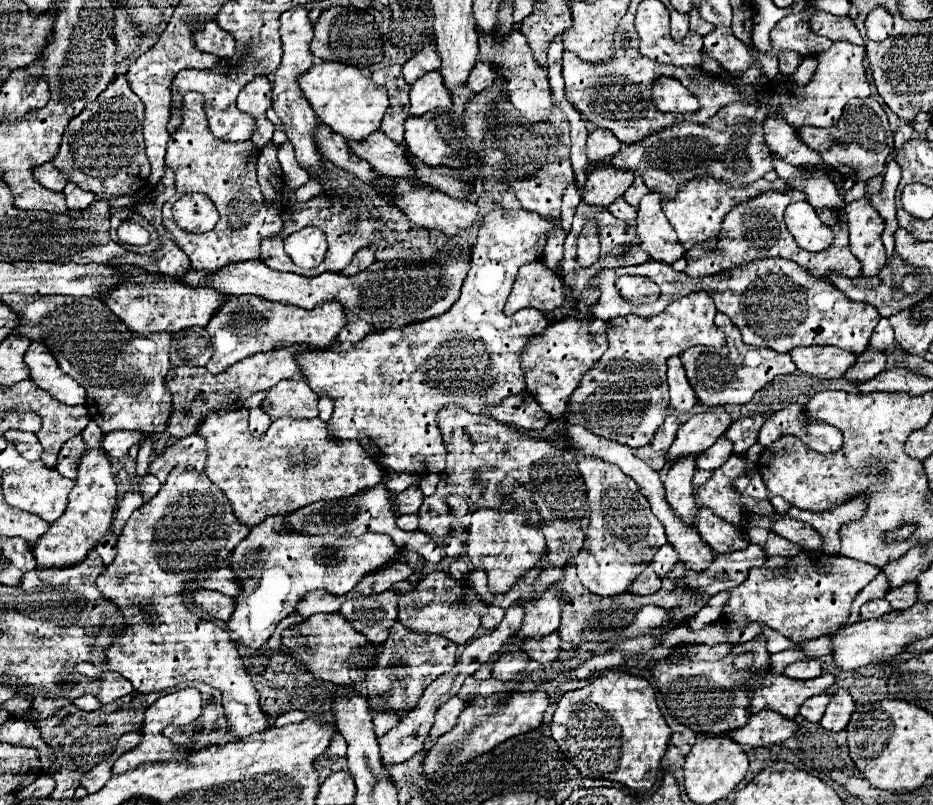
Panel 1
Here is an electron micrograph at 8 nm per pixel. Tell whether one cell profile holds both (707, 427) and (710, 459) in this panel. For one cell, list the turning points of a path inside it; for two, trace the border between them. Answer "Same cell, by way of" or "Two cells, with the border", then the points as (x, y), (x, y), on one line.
Two cells, with the border (696, 455), (699, 455), (701, 452), (707, 450), (707, 448), (710, 448), (721, 436), (725, 435)

